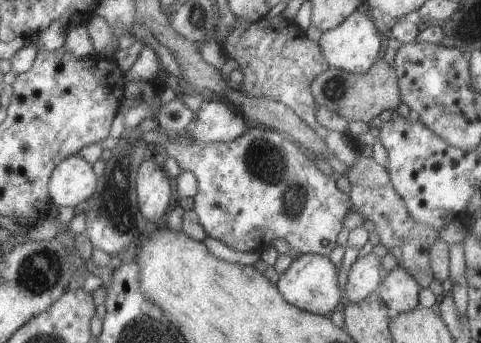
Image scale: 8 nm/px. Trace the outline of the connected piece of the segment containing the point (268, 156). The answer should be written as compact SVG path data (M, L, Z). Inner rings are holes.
M258 126L258 128L249 128L242 136L239 136L230 142L213 142L205 145L197 144L192 146L172 142L165 147L168 156L173 156L179 162L182 171L192 171L196 175L198 186L197 195L193 198L193 210L196 212L200 224L205 229L207 238L220 240L220 242L234 250L240 250L242 252L252 250L260 254L262 254L268 246L272 246L272 241L277 238L284 238L284 240L290 244L291 248L299 255L310 253L328 257L332 250L337 247L336 236L338 236L342 228L342 221L351 210L353 202L351 201L351 198L346 193L342 192L336 185L336 176L322 173L316 167L314 157L280 131L268 127L263 130Z

